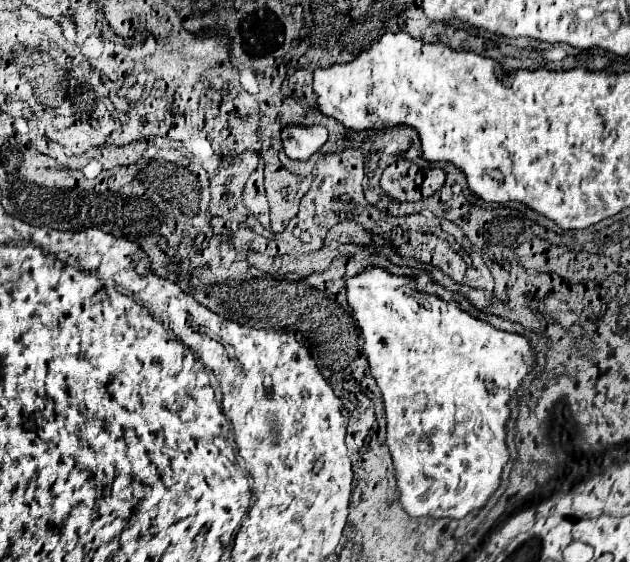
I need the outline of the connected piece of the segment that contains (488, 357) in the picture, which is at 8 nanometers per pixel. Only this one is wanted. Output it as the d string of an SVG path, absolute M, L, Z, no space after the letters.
M369 265L361 273L353 275L345 283L347 289L347 305L351 309L353 319L359 323L361 335L363 335L363 355L369 361L371 375L375 377L383 403L385 403L385 415L387 415L387 447L393 459L395 467L395 479L397 479L397 489L399 489L399 505L407 511L411 517L449 517L449 519L463 519L467 513L473 509L481 509L487 505L491 495L499 489L501 485L501 473L503 467L509 463L509 447L507 447L507 423L509 423L509 401L515 399L517 391L523 385L523 379L533 371L537 365L535 349L531 347L531 341L525 335L519 333L509 333L493 327L487 321L475 319L469 315L469 311L463 311L457 301L443 301L437 295L427 295L417 289L415 277L399 277L391 275L389 271Z

